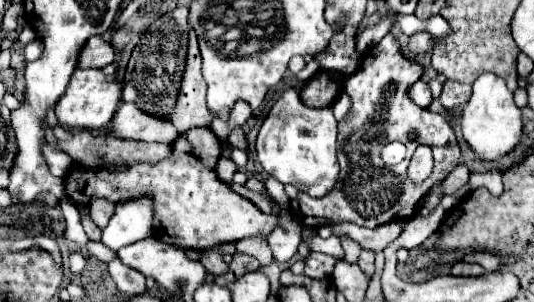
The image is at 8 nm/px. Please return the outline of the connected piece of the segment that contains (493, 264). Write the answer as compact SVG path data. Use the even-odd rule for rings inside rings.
M471 252L471 254L465 254L463 260L465 260L465 262L477 262L477 264L481 264L487 272L497 272L497 270L501 270L501 268L505 266L505 262L503 262L501 256L493 256L493 254L489 254L489 252Z

